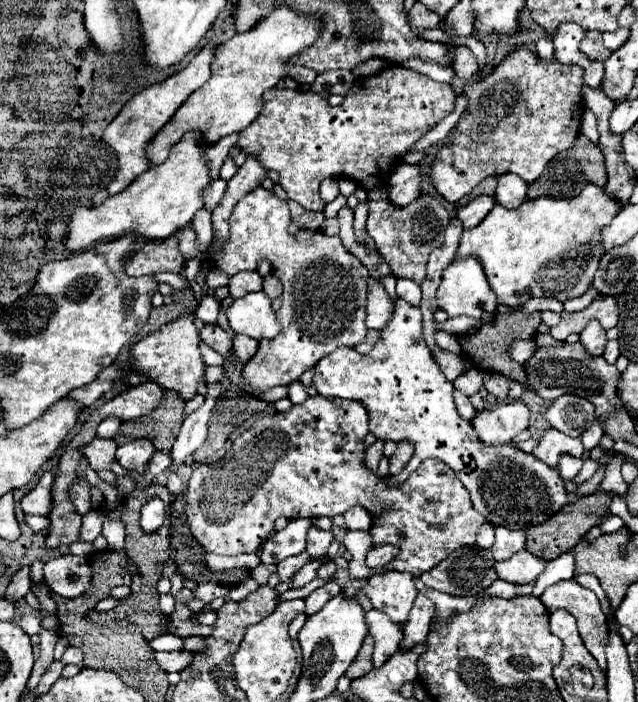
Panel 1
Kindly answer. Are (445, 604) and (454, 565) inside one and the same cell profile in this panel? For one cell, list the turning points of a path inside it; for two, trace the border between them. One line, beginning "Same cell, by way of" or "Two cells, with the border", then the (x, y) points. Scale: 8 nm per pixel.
Two cells, with the border (419, 577), (421, 584), (442, 593), (448, 593), (448, 595), (458, 597), (480, 596)

